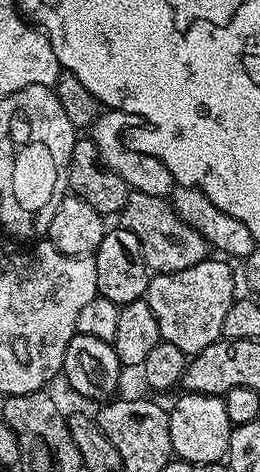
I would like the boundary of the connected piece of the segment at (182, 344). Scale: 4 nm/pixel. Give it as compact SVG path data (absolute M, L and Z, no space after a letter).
M208 257L190 269L155 274L149 280L144 298L148 305L152 305L152 314L156 316L156 325L160 325L163 343L176 345L176 349L189 357L200 353L200 349L208 349L208 345L222 338L224 317L228 317L228 309L236 298L236 271L229 265L225 258Z

